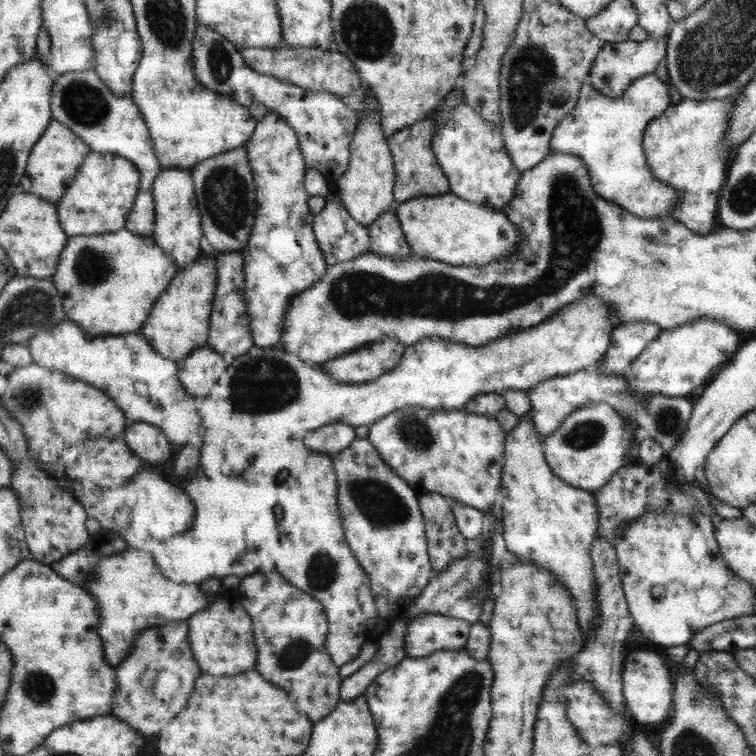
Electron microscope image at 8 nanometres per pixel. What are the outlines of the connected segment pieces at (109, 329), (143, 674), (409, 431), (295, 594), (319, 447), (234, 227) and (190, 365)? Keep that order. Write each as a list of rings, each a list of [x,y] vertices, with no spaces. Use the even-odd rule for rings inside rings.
[[[122,228],[114,233],[69,237],[50,280],[62,298],[67,318],[73,320],[86,334],[120,335],[140,332],[156,299],[179,272],[177,264],[157,246],[152,235],[140,236]]]
[[[174,622],[174,624],[166,624],[166,626],[163,624],[145,628],[135,638],[135,645],[124,660],[124,664],[120,662],[120,666],[116,666],[115,673],[118,686],[114,699],[112,699],[110,716],[114,714],[114,718],[118,718],[120,722],[124,722],[130,727],[134,726],[132,730],[136,730],[136,734],[142,734],[142,736],[152,736],[152,734],[160,732],[158,726],[168,724],[176,714],[180,714],[180,710],[186,708],[186,704],[188,704],[186,698],[192,694],[194,684],[200,678],[200,668],[192,656],[192,649],[188,642],[188,622]],[[160,672],[172,672],[178,676],[180,688],[176,692],[180,692],[182,700],[172,700],[170,704],[162,704],[154,696],[144,696],[144,688],[150,690],[152,680]]]
[[[407,406],[402,410],[395,410],[390,414],[380,418],[376,422],[373,422],[368,426],[368,440],[372,443],[372,446],[380,454],[382,460],[395,472],[398,476],[402,477],[416,492],[416,495],[424,495],[426,493],[438,493],[441,496],[448,498],[448,500],[454,500],[462,505],[472,506],[483,512],[487,512],[493,508],[498,507],[501,500],[501,474],[503,471],[504,447],[506,442],[507,432],[498,424],[498,421],[494,418],[487,417],[486,415],[479,415],[468,412],[465,408],[458,410],[430,410],[428,408],[422,408],[421,406]]]
[[[274,572],[240,577],[238,600],[242,608],[250,614],[253,624],[253,638],[258,650],[258,664],[255,670],[260,672],[264,680],[288,693],[290,702],[294,703],[298,711],[308,720],[316,723],[325,718],[340,702],[339,690],[342,681],[342,676],[338,673],[341,666],[333,663],[325,647],[329,629],[325,608],[313,596],[303,590],[296,590],[280,573],[274,574]]]
[[[330,423],[310,430],[301,440],[310,450],[333,456],[344,450],[354,439],[355,427],[344,423]]]
[[[241,146],[234,150],[226,150],[200,161],[190,172],[206,245],[214,253],[244,249],[252,231],[257,207],[253,172],[249,167],[246,149]]]
[[[204,346],[176,363],[184,390],[189,395],[205,397],[214,395],[214,386],[220,375],[226,372],[229,360]]]

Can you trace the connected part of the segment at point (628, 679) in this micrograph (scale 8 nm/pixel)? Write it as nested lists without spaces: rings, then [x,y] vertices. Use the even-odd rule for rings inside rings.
[[[642,648],[625,656],[622,669],[623,695],[628,717],[633,723],[656,725],[668,721],[674,694],[672,677],[672,667],[654,650]]]

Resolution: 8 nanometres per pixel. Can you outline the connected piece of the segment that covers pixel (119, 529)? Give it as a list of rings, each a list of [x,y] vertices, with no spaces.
[[[157,471],[137,472],[130,482],[116,488],[84,489],[84,494],[76,499],[86,511],[88,520],[96,519],[102,529],[119,534],[132,549],[146,550],[154,554],[161,545],[166,546],[171,536],[179,536],[190,530],[195,518],[192,500],[186,496],[184,488],[176,487]]]

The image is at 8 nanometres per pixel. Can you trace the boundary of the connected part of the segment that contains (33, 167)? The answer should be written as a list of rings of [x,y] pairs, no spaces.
[[[51,119],[46,130],[40,135],[30,151],[26,170],[21,178],[24,192],[35,194],[56,205],[66,194],[66,187],[78,172],[84,157],[90,152],[90,147],[65,124]]]

